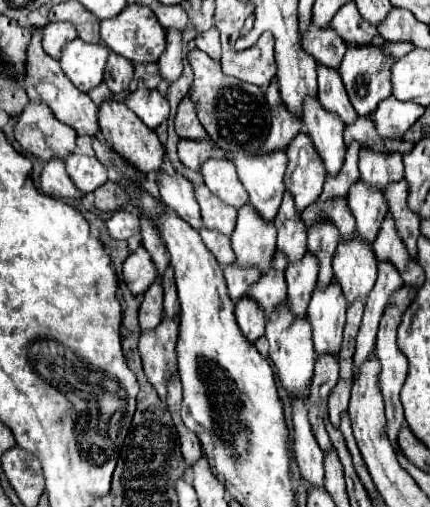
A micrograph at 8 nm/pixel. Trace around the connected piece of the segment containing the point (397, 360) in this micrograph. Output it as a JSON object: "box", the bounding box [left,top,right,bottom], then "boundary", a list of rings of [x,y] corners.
{"box":[376,288,408,452],"boundary":[[[406,288],[398,290],[398,296],[394,296],[394,304],[390,304],[390,308],[386,308],[386,316],[382,318],[382,328],[378,330],[378,340],[376,340],[376,358],[380,362],[380,374],[378,374],[378,388],[380,394],[384,398],[384,410],[386,410],[386,426],[384,426],[384,434],[390,440],[390,444],[394,446],[394,450],[398,452],[400,446],[396,444],[396,436],[398,436],[398,428],[402,428],[404,424],[404,412],[402,412],[402,402],[400,402],[400,390],[404,386],[406,380],[406,372],[408,372],[408,360],[406,356],[402,356],[402,352],[396,346],[396,328],[400,324],[400,318],[404,314],[406,308]]]}

